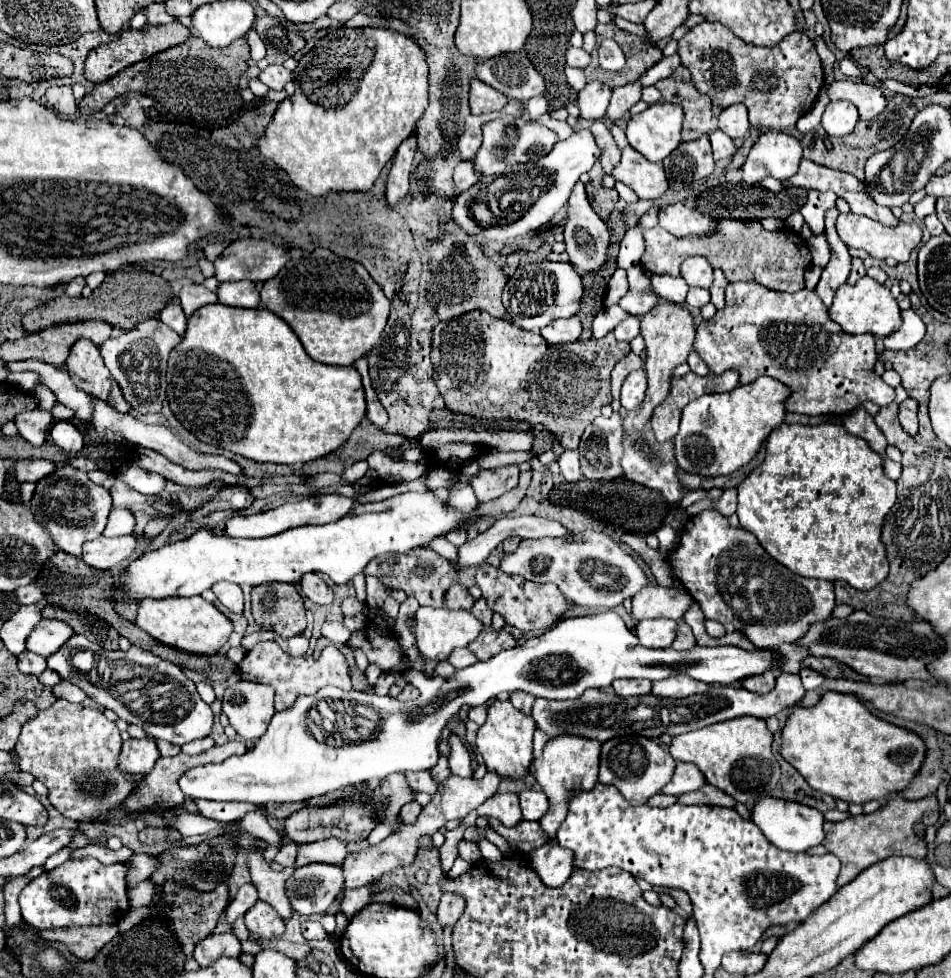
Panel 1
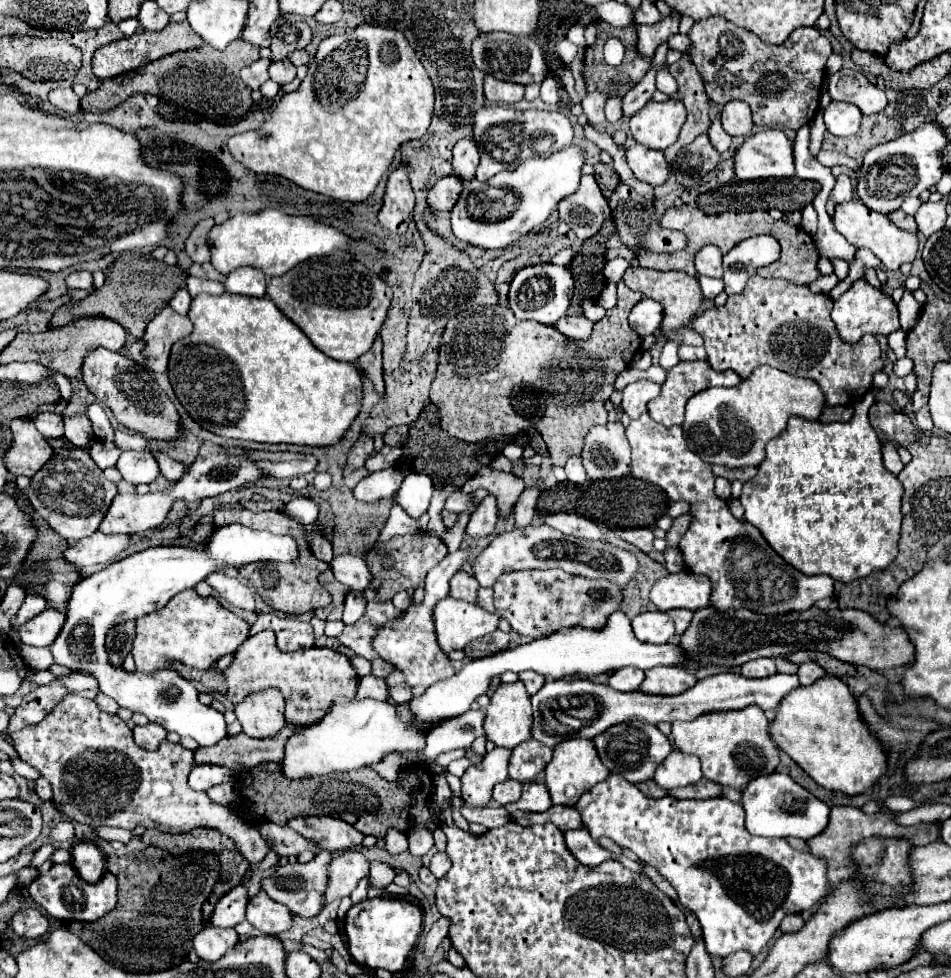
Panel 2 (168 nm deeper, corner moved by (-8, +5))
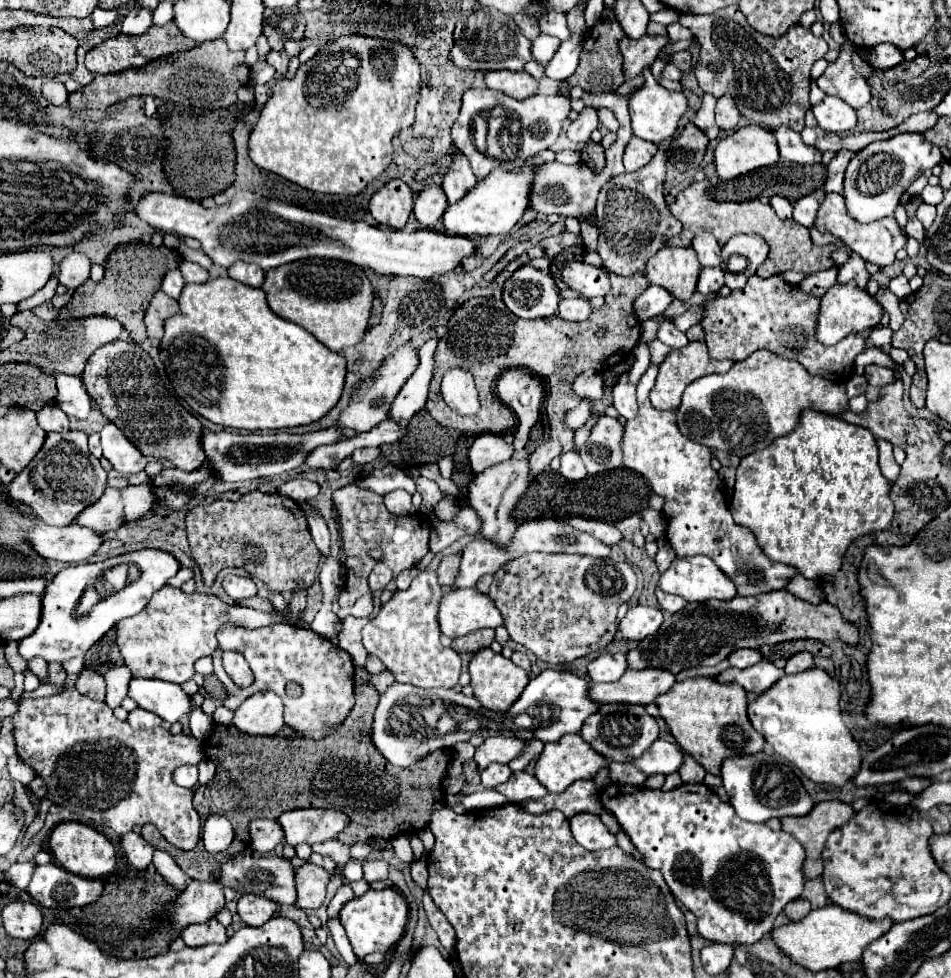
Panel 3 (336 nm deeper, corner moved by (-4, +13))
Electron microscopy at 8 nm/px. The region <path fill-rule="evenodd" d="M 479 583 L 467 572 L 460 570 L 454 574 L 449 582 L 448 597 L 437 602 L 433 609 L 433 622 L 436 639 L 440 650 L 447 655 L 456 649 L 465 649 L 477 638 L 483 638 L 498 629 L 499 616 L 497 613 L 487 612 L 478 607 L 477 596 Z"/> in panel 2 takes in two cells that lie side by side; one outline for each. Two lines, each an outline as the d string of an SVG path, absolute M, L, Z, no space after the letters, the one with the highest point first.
M460 570L449 582L449 596L464 602L477 603L479 583L467 572Z
M448 597L437 602L433 622L440 650L447 655L456 649L465 649L477 638L483 638L498 629L499 616L478 607L478 603L464 602Z

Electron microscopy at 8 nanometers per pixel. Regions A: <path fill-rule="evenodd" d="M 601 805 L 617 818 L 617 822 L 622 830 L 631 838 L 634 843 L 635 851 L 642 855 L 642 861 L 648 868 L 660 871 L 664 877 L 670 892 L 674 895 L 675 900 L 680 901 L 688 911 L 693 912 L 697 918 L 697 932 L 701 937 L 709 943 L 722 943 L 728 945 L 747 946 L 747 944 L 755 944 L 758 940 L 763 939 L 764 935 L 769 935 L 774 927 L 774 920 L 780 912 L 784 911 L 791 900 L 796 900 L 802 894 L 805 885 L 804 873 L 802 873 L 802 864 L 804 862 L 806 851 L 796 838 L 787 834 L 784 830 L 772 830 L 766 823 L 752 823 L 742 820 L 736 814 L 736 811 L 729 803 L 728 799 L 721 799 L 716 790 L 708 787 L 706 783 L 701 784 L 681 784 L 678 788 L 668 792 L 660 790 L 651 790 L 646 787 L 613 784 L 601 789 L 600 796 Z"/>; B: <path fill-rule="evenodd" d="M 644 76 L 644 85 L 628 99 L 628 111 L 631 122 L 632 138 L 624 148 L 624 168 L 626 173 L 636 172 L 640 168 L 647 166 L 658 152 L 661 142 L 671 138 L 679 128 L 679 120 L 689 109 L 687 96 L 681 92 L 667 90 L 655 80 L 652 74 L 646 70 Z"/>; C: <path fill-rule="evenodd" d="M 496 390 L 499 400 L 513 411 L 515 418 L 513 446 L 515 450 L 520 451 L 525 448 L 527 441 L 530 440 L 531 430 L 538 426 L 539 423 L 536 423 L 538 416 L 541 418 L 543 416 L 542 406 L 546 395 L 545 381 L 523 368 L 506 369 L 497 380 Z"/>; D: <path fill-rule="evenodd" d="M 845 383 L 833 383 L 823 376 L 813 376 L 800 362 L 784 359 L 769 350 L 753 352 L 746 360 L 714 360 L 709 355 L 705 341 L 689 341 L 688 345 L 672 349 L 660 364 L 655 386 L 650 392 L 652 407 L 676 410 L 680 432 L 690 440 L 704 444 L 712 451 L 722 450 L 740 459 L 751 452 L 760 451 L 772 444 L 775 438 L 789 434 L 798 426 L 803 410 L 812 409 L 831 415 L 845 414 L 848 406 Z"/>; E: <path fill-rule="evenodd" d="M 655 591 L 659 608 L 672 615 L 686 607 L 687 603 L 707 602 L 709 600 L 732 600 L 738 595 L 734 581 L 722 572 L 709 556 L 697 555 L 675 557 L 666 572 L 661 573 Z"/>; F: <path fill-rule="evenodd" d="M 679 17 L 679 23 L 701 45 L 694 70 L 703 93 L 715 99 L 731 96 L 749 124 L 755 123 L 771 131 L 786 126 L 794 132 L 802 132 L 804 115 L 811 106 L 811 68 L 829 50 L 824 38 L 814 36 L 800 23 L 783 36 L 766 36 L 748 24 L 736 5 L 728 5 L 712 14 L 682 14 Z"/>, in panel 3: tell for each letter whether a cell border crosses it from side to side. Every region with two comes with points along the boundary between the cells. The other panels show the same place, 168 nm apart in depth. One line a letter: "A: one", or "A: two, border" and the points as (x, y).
A: one
B: two, border (632, 135), (653, 141), (658, 145)
C: one
D: two, border (733, 362), (725, 372), (707, 373), (695, 379), (682, 392), (677, 409)
E: two, border (658, 588), (680, 595), (687, 602)
F: one

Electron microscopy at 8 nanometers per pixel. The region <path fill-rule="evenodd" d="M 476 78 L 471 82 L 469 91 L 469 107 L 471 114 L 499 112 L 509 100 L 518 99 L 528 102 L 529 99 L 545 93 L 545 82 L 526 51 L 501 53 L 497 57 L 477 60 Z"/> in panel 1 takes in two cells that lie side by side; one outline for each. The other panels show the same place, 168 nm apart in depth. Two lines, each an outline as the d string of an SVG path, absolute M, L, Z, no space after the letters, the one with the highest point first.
M524 50L501 53L497 57L477 60L475 72L476 78L506 95L508 100L518 99L525 103L532 97L545 93L544 78L534 68L532 57L529 57Z
M475 78L471 82L469 91L469 107L471 114L481 115L483 113L499 112L508 104L506 95L490 87L487 83Z

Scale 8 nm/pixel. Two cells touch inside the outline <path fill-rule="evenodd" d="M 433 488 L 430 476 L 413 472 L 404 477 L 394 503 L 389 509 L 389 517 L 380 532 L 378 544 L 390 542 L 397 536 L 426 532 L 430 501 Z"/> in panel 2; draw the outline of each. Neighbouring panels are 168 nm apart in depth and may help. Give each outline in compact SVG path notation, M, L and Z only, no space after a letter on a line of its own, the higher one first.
M411 471L404 477L393 500L396 505L404 509L404 512L408 513L408 516L420 519L429 510L433 492L435 488L433 488L430 476Z
M393 503L384 529L380 532L378 544L390 542L397 536L426 532L428 522L427 513L424 513L420 519L413 519L404 512L403 508L400 508L400 505Z

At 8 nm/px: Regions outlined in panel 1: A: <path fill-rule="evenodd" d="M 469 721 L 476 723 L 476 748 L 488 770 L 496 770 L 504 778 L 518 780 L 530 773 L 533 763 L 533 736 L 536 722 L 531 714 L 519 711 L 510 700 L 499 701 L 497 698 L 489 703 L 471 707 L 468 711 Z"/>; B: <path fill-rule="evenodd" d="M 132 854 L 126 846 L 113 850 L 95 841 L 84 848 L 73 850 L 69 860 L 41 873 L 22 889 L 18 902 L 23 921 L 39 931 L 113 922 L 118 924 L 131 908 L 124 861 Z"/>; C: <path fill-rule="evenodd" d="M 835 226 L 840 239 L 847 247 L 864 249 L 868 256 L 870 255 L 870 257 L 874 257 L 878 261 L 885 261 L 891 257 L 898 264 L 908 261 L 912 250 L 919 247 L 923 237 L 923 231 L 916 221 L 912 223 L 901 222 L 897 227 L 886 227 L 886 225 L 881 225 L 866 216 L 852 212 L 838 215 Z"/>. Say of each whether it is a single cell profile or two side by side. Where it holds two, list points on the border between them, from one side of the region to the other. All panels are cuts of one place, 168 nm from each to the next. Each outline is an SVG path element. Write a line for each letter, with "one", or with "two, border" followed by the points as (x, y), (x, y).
A: two, border (488, 703), (486, 718), (479, 728)
B: two, border (69, 860), (91, 855), (104, 864), (116, 862), (123, 864)
C: one

